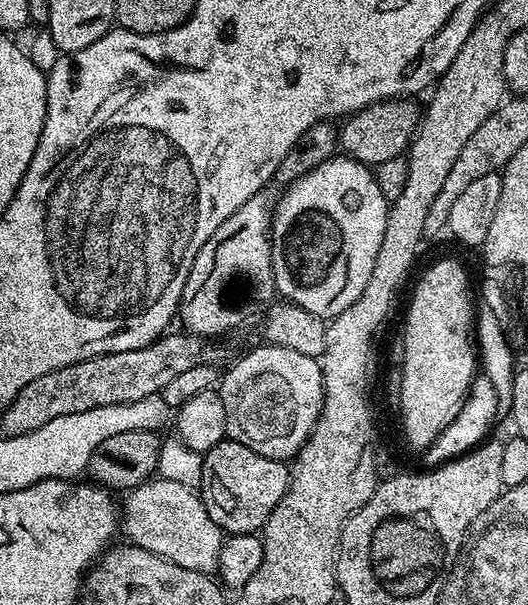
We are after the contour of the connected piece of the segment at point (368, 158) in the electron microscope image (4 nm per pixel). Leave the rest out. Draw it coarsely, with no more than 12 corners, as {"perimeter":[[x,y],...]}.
{"perimeter":[[369,105],[341,122],[345,156],[371,167],[403,156],[420,109]]}

